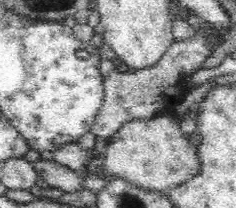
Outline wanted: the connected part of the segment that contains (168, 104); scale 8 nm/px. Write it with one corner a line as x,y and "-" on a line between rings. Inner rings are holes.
196,34
170,48
155,66
143,70
113,71
104,78
104,102
95,118
91,133
107,142
128,122
134,119
149,119
153,116
172,113
175,106
182,104
190,90
190,78
204,69
204,62
218,46
217,38

